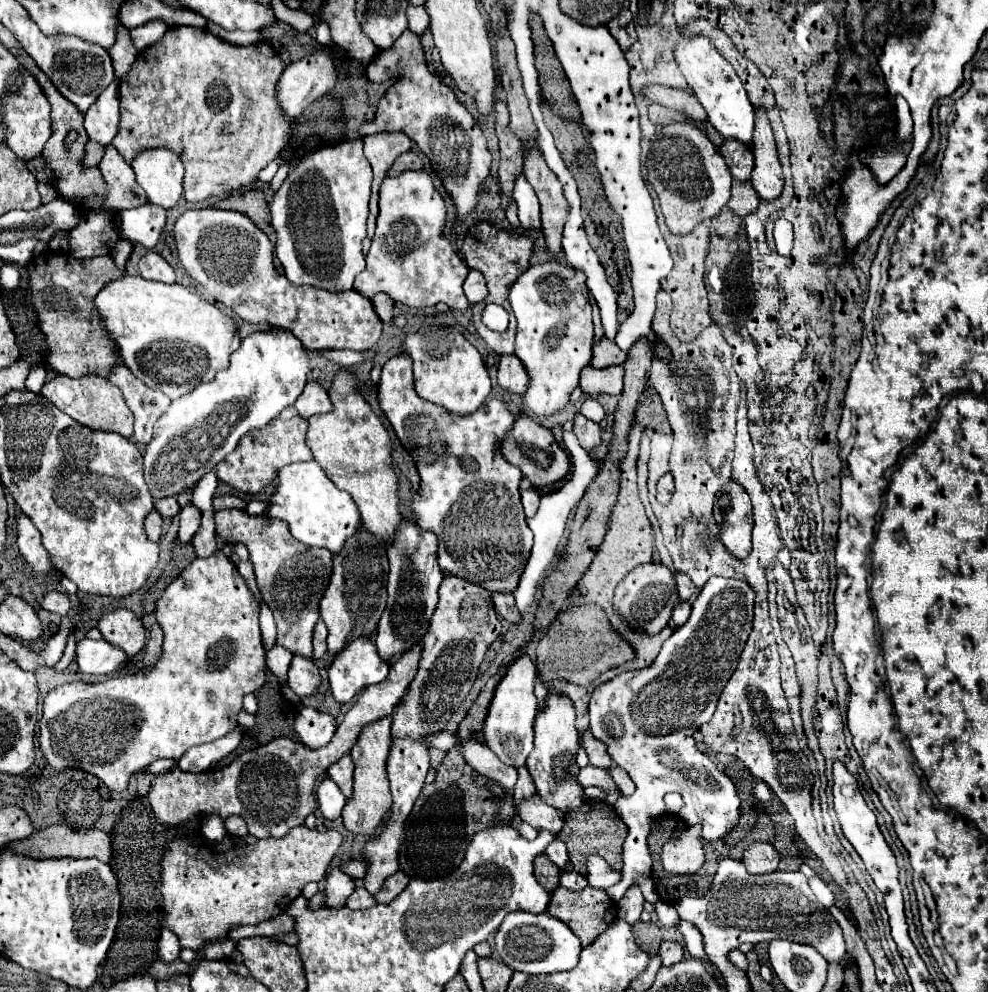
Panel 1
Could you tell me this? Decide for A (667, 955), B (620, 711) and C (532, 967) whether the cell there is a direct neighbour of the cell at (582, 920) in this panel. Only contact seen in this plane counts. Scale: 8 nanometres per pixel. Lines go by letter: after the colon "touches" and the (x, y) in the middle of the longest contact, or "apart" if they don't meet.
A: apart
B: touches (609, 896)
C: touches (568, 927)

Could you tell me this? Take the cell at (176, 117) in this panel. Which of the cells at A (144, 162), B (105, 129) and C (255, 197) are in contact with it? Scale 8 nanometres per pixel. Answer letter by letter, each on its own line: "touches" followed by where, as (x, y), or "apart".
A: touches (172, 152)
B: touches (119, 111)
C: touches (232, 192)

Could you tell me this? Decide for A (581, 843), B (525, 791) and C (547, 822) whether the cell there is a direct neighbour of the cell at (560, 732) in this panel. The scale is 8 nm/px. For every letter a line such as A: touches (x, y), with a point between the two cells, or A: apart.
A: touches (576, 809)
B: touches (531, 778)
C: touches (549, 804)

